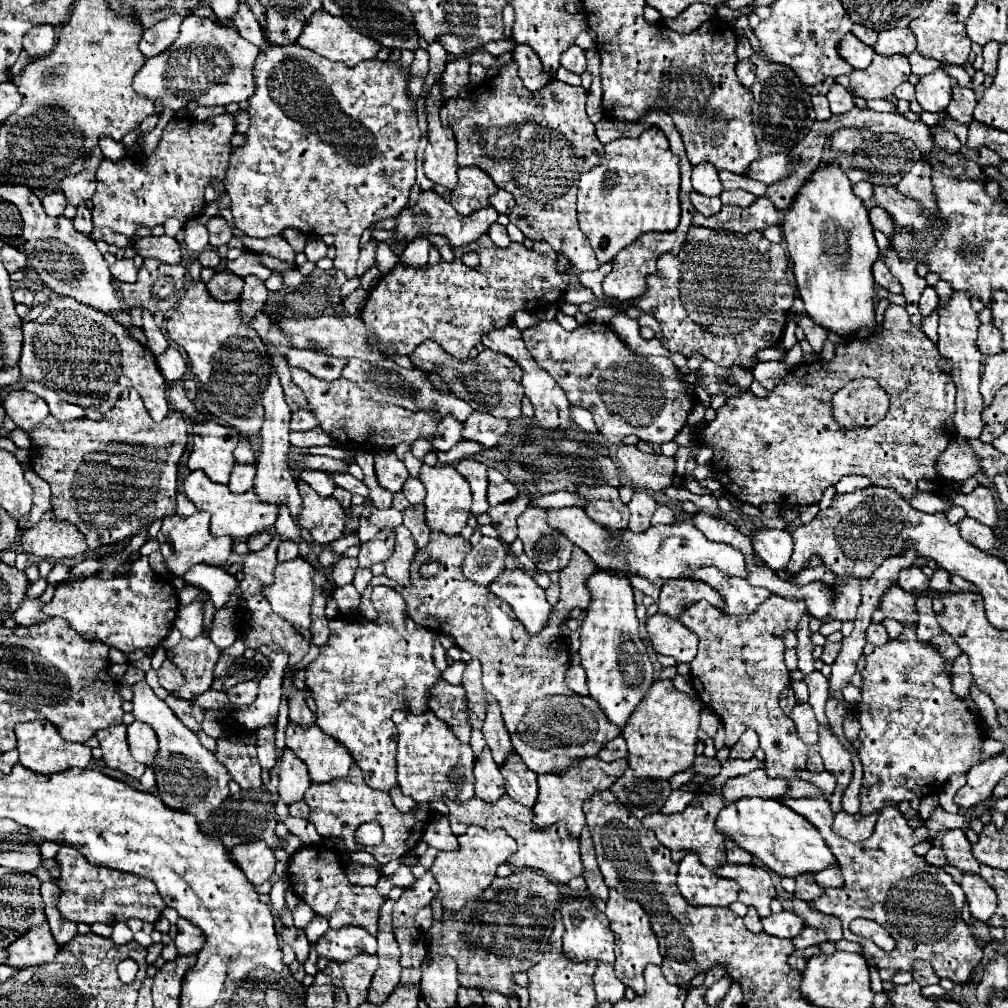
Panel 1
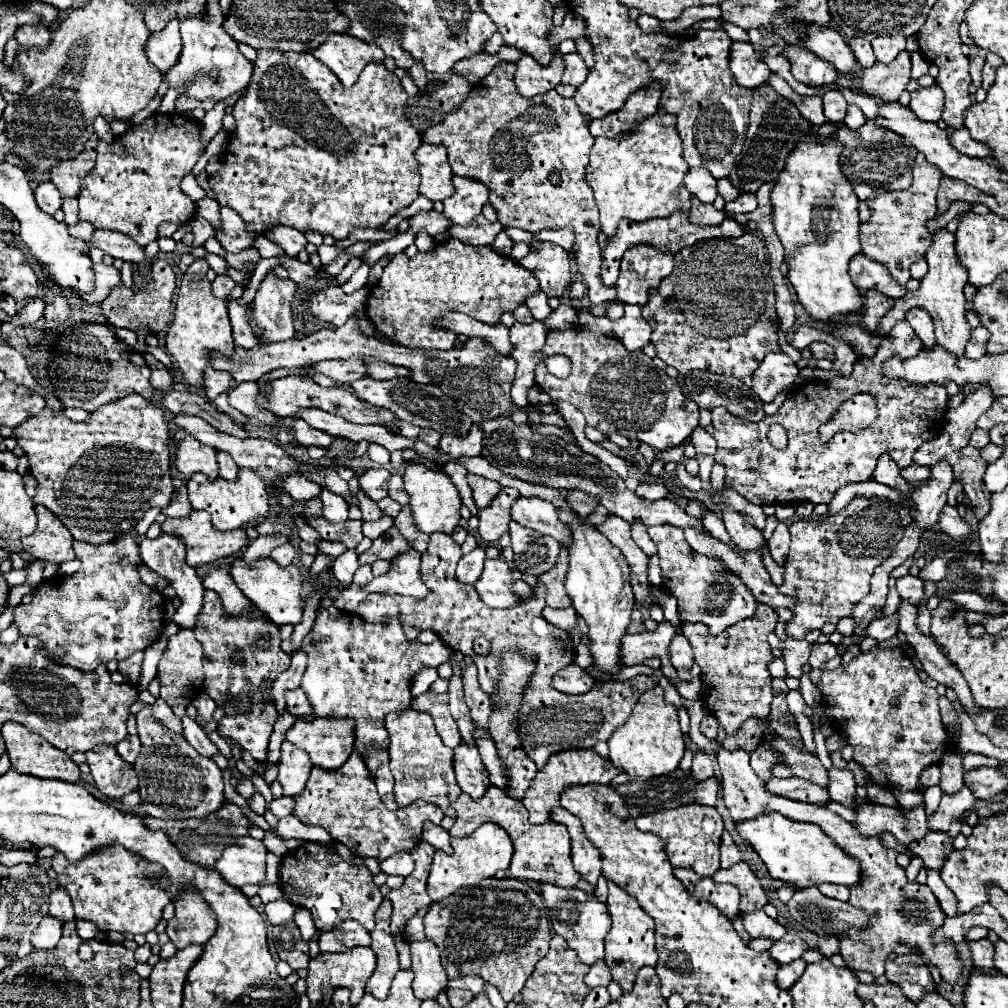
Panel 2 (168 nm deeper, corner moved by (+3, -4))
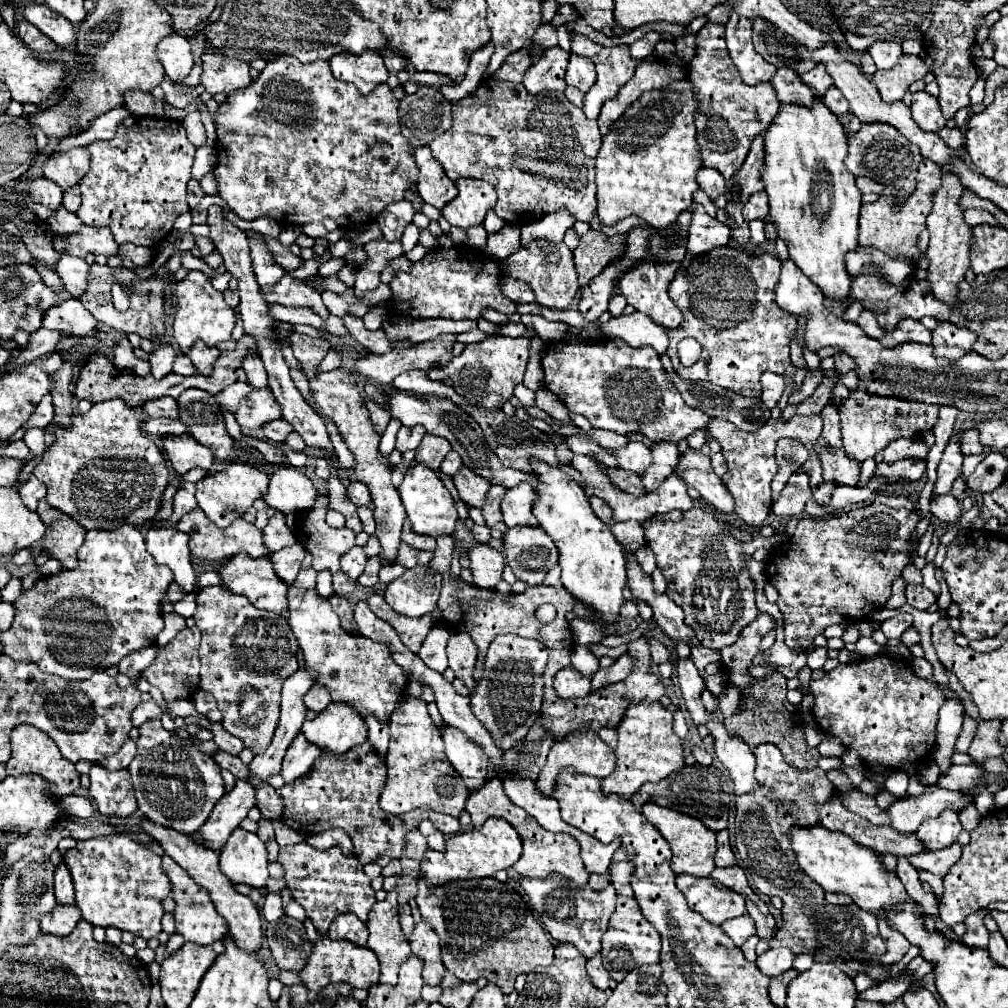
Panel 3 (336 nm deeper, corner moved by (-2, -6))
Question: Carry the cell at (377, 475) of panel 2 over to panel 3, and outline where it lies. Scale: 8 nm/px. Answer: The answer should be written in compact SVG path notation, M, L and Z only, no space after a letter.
M351 481L351 485L345 489L345 495L347 499L359 507L359 505L369 505L369 489L363 485L363 483L357 483L357 481Z

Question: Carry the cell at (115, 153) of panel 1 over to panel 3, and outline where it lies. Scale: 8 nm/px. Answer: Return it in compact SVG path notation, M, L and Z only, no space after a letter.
M123 107L111 109L105 115L99 115L87 131L81 131L79 135L61 139L56 147L56 151L67 151L75 147L85 147L85 145L89 145L93 141L99 141L99 139L113 139L113 135L117 131L117 125L129 116L136 117L132 113L129 113L129 111L123 111Z

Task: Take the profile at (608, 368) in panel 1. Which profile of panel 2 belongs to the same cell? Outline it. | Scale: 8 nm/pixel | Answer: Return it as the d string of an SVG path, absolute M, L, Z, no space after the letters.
M568 329L568 331L550 331L542 349L542 357L548 355L568 355L572 361L572 375L568 379L558 379L548 373L544 359L536 365L534 377L536 385L542 387L552 399L568 401L576 409L580 409L588 421L590 427L596 427L602 433L620 433L628 439L638 439L646 445L650 445L656 451L664 451L670 447L676 447L684 443L690 433L698 425L698 405L684 397L680 391L680 385L674 377L670 377L664 369L658 369L650 357L646 357L642 351L628 351L618 339L606 337L606 335L594 335L586 329Z

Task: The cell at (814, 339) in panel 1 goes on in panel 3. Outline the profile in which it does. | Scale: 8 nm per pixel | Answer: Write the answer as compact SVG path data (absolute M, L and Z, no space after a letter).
M837 353L833 359L835 359L835 369L837 369L841 375L857 369L857 363L855 363L849 355L845 355L845 353Z

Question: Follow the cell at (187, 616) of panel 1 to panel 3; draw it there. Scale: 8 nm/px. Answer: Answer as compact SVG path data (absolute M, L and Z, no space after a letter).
M155 517L155 521L149 525L149 531L145 535L147 551L155 557L157 563L167 565L175 573L175 583L181 585L187 593L195 589L197 575L191 567L191 553L189 553L189 535L179 531L175 525L165 525L167 519Z

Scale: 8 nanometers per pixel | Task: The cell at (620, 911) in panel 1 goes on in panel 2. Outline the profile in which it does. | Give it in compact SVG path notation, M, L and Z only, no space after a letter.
M608 883L608 913L612 919L612 929L604 939L606 945L606 965L610 969L610 975L614 977L614 981L622 987L622 991L630 991L634 987L634 979L640 967L650 965L656 967L658 961L658 953L654 947L654 925L652 925L652 917L648 917L642 907L638 905L638 901L624 893L616 883Z

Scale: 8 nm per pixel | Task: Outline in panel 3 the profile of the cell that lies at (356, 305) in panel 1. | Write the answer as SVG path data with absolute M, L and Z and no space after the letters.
M283 275L275 285L261 287L261 295L267 303L279 303L289 307L309 307L319 315L327 315L327 307L321 301L321 295L291 275Z

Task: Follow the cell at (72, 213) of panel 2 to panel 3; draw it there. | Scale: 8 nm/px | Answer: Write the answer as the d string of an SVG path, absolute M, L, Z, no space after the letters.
M69 187L65 193L63 193L63 207L71 213L77 211L77 207L81 205L81 195L79 195L79 187Z

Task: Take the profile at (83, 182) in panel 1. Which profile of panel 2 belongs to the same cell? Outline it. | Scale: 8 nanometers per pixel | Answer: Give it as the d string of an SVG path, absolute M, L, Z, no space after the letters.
M92 135L88 145L84 147L84 151L80 153L80 157L76 157L72 161L64 161L50 171L50 175L52 175L50 181L56 185L56 189L60 191L62 197L78 197L80 195L82 179L94 169L96 141L98 141L98 137Z

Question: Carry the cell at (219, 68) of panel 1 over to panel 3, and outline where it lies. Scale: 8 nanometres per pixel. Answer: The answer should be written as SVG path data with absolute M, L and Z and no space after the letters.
M201 55L201 59L201 85L207 93L233 93L251 85L247 63L221 59L221 55Z

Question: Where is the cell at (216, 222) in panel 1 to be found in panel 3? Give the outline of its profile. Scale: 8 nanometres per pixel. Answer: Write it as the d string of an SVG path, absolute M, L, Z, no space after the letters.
M267 237L265 241L267 241L267 245L269 245L269 249L271 249L271 253L273 253L275 261L277 261L277 265L281 265L285 271L295 271L297 267L301 267L303 261L297 255L293 255L287 247L283 247L279 239Z

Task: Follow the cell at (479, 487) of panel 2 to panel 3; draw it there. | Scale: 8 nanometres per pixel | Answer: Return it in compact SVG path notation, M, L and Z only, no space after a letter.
M461 467L453 475L453 483L459 491L461 501L465 501L467 507L483 507L485 491L491 487L491 483L485 483L485 479L481 479L479 475L473 475L473 471L469 471L467 467Z

